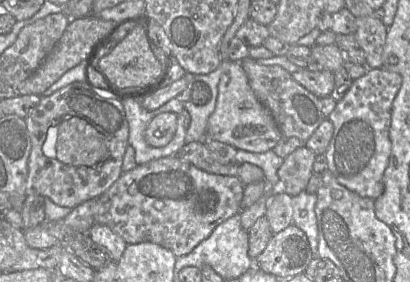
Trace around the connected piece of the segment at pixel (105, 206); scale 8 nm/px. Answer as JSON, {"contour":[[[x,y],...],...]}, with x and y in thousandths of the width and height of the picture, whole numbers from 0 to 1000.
{"contour":[[[432,553],[400,557],[351,585],[334,585],[324,603],[300,613],[237,702],[229,787],[263,801],[310,865],[368,858],[439,911],[461,901],[510,840],[534,794],[585,755],[595,667],[598,656],[578,624],[507,613]]]}

